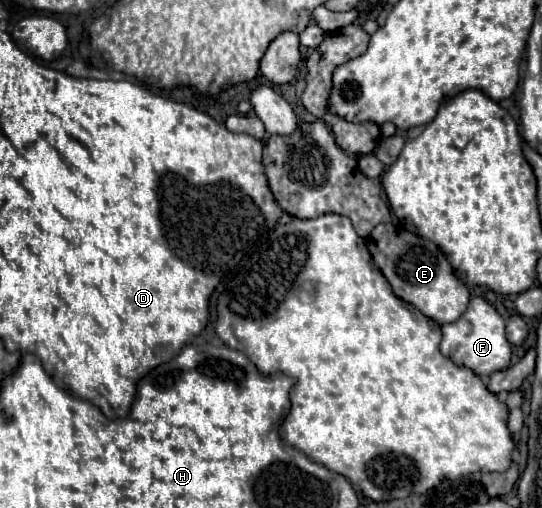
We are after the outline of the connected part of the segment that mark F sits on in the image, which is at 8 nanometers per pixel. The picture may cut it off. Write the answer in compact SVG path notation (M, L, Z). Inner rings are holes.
M472 297L466 313L458 321L444 325L442 327L442 335L444 337L442 337L442 343L440 343L440 351L446 357L450 357L452 361L456 361L458 365L470 367L480 377L488 377L490 373L500 371L500 369L506 369L510 365L512 345L506 339L504 319L482 297Z

